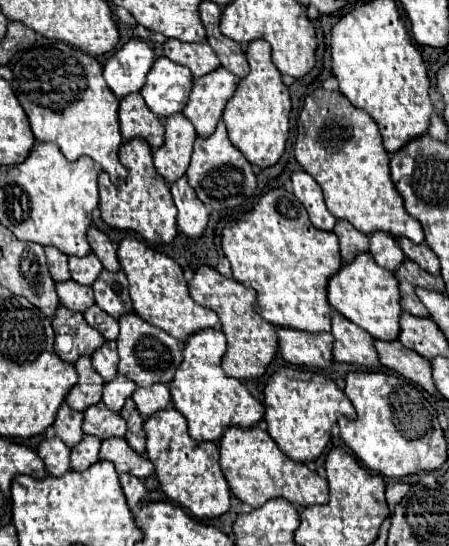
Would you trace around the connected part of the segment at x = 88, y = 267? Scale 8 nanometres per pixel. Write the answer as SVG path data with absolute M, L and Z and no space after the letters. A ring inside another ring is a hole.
M87 253L85 257L69 257L69 269L71 269L73 281L77 281L81 285L93 285L93 281L99 277L103 265L95 253Z

